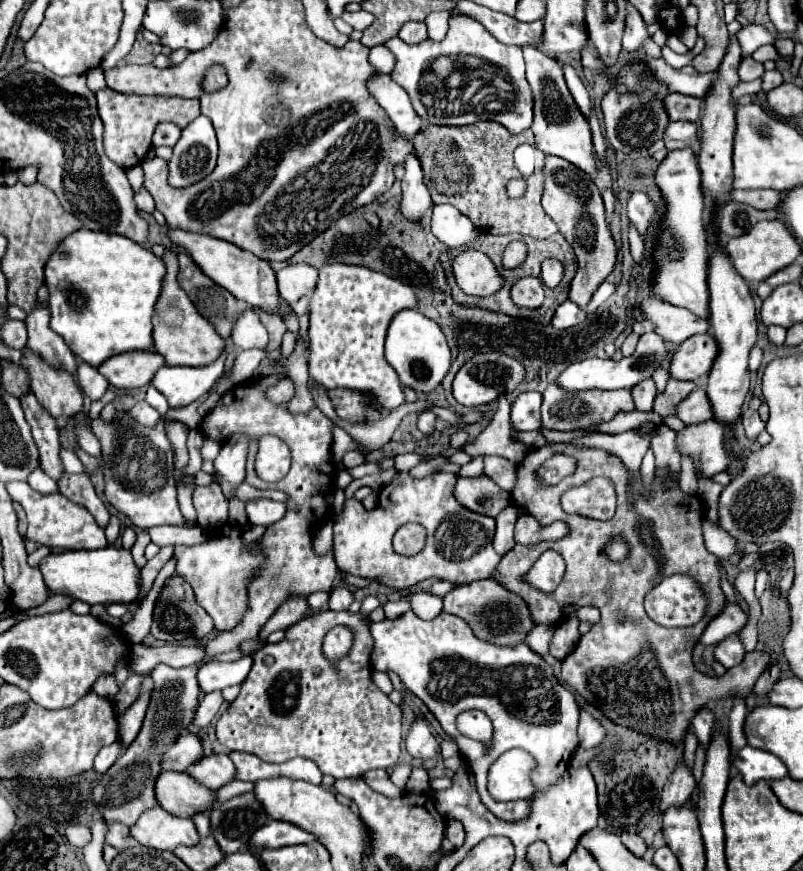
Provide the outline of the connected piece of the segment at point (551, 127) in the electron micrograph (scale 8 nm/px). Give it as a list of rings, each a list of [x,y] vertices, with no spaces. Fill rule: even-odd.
[[[524,47],[524,59],[526,59],[526,79],[534,93],[534,125],[532,131],[536,135],[536,145],[548,155],[562,157],[588,175],[594,175],[594,159],[592,159],[592,135],[590,125],[586,117],[578,111],[566,81],[562,73],[562,65],[558,65],[556,59],[548,57],[546,53],[538,51],[536,47]]]

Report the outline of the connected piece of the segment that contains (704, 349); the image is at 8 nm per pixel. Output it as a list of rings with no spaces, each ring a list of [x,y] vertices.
[[[712,333],[694,335],[686,339],[672,357],[670,375],[674,379],[696,381],[710,373],[714,359],[718,357],[718,343]]]

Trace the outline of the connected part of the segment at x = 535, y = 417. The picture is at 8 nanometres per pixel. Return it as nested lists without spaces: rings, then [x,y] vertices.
[[[520,393],[512,405],[512,423],[520,431],[540,429],[540,393]]]

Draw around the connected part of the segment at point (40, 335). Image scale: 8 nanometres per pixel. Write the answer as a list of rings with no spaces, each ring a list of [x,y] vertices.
[[[36,303],[36,307],[26,315],[28,325],[28,347],[38,351],[44,361],[54,367],[62,367],[70,373],[76,371],[76,357],[64,343],[64,339],[50,329],[50,309],[46,303]]]

